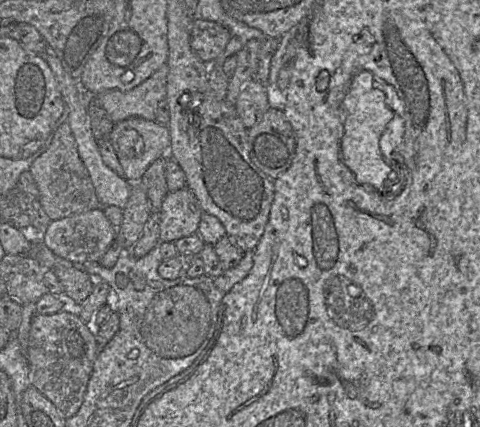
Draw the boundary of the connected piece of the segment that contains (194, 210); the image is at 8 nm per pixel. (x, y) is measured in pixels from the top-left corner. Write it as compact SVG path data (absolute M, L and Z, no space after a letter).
M189 188L169 192L160 211L160 241L175 242L197 234L202 213L198 199Z

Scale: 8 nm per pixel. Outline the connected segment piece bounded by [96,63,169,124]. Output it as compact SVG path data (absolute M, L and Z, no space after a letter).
M165 63L128 92L112 89L96 96L115 124L132 117L154 121L158 103L166 99L168 71Z

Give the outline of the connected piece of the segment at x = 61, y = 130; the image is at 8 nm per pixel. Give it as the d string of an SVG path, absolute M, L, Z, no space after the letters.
M67 122L57 129L49 148L33 161L29 172L39 190L38 202L51 221L100 207L89 172L79 157Z

